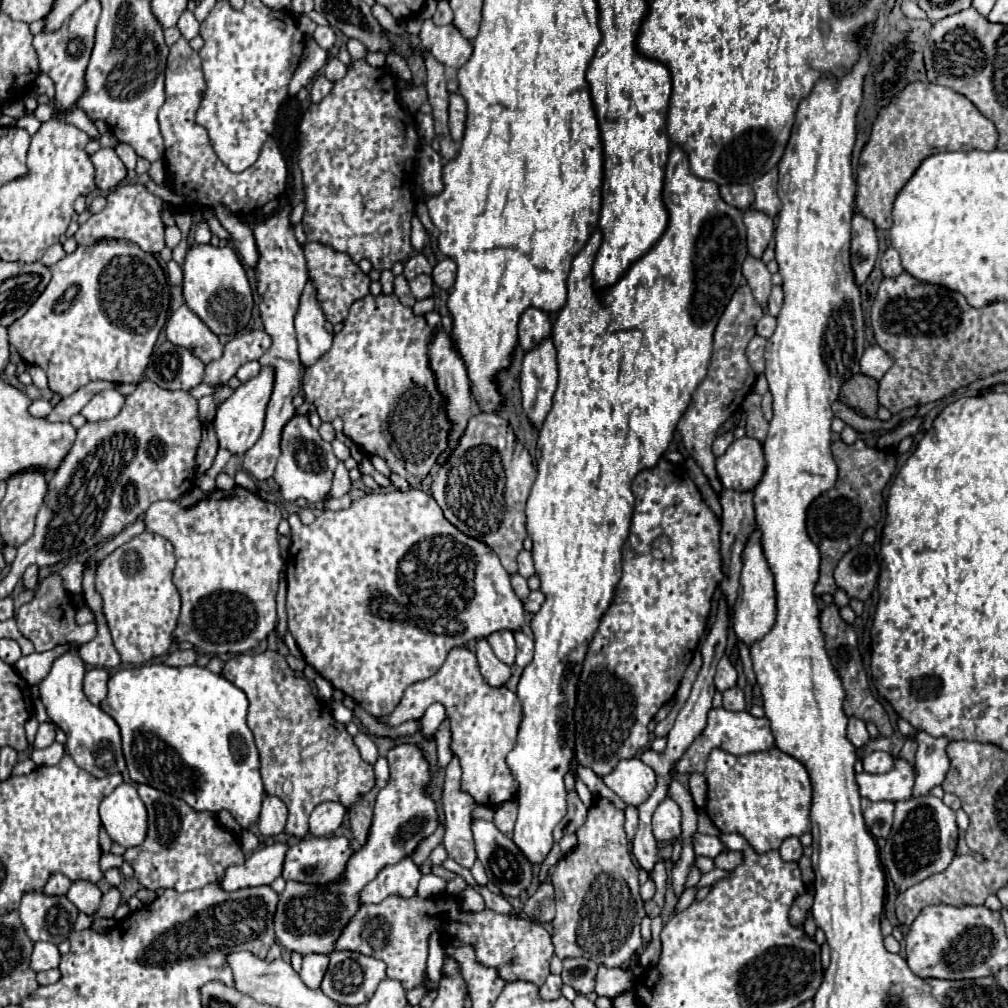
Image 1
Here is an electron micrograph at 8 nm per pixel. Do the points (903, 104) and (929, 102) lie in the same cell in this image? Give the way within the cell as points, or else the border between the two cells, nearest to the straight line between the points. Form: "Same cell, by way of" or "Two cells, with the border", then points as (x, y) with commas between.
Same cell, by way of (917, 110)

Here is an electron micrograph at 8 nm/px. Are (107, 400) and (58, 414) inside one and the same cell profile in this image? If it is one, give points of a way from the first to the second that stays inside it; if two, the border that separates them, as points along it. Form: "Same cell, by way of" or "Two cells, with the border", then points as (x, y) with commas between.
Two cells, with the border (81, 413), (81, 410), (93, 399), (93, 396), (95, 396), (95, 394), (98, 394), (103, 390), (116, 389)

